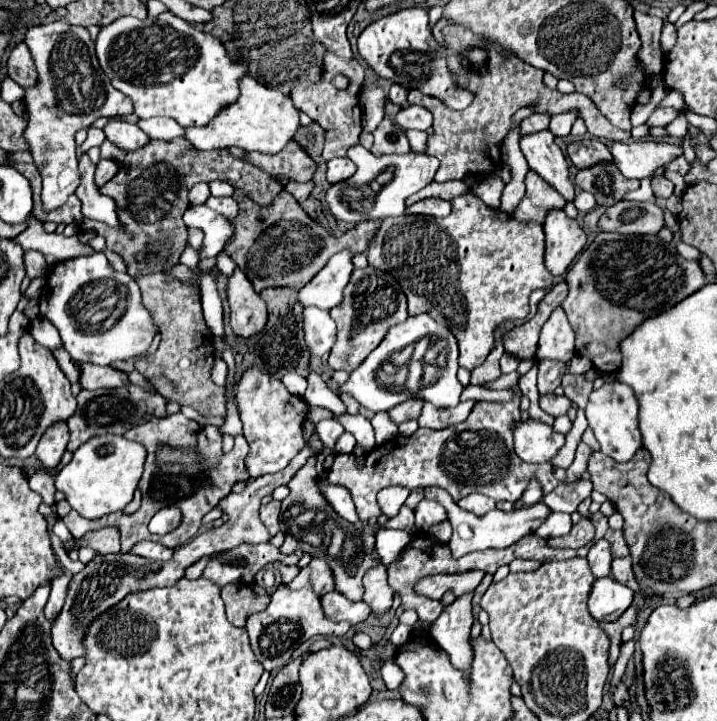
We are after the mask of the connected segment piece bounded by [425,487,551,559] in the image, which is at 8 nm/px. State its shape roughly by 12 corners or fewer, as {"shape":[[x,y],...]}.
{"shape":[[435,487],[453,525],[453,559],[473,551],[505,549],[539,529],[551,509],[543,503],[483,517],[463,511]]}

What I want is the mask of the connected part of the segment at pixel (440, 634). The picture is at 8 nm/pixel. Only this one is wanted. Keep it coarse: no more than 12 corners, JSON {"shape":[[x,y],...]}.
{"shape":[[473,591],[445,605],[429,627],[453,667],[469,671]]}

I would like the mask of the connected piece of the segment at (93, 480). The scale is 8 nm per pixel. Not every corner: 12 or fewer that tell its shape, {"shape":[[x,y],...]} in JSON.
{"shape":[[91,437],[55,477],[87,519],[123,511],[147,451]]}

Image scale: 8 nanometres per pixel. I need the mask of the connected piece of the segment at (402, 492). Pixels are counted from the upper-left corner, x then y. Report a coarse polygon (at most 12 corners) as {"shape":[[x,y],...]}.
{"shape":[[405,487],[379,491],[379,507],[385,517],[395,517],[409,497]]}

